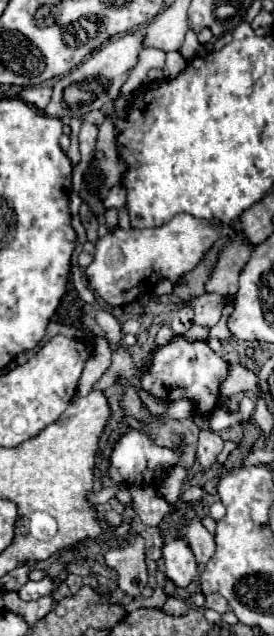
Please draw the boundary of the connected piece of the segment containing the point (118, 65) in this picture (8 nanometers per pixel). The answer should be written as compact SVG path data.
M144 30L126 32L126 34L122 34L122 36L116 36L116 38L110 38L108 42L104 42L104 46L98 48L90 58L86 58L76 70L72 70L68 76L64 76L62 80L56 82L56 86L54 86L54 96L52 96L50 106L46 108L46 114L52 116L52 118L56 118L56 116L62 118L62 116L66 116L66 110L60 110L60 102L62 102L62 92L64 92L64 88L66 88L68 84L72 84L72 82L80 82L80 80L86 80L86 78L100 78L102 84L108 82L108 88L106 88L104 94L100 94L90 106L82 106L82 108L80 108L82 114L86 114L86 112L90 112L90 110L100 110L108 100L116 98L118 92L120 92L120 86L128 80L132 68L138 64L138 56L140 56L140 50L142 50L142 46L144 46L140 40L144 40Z

